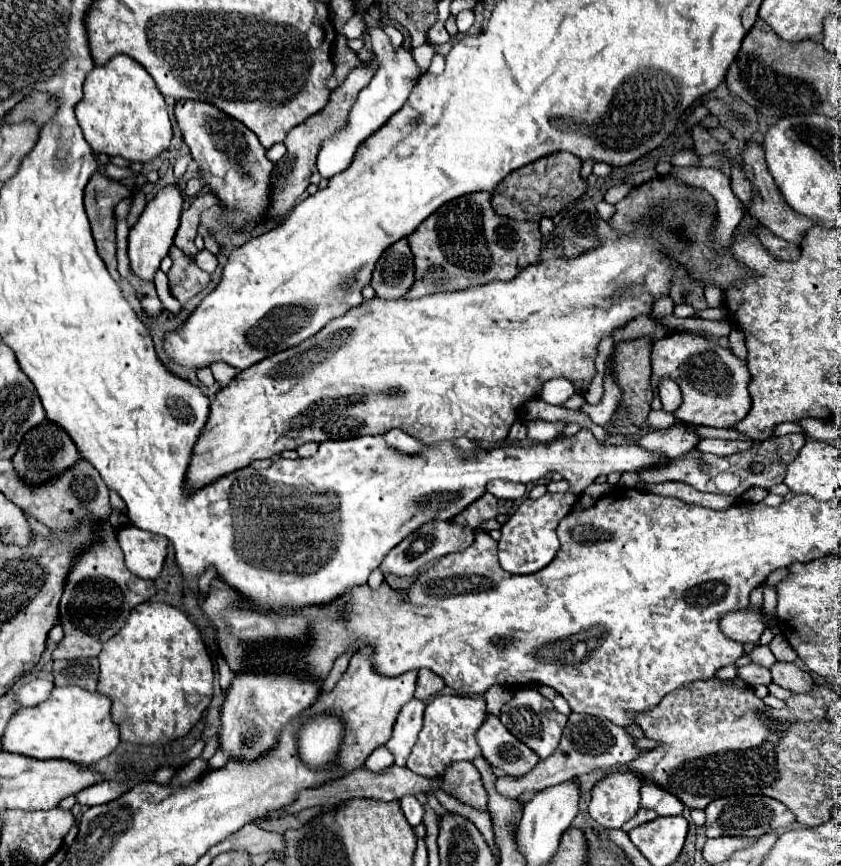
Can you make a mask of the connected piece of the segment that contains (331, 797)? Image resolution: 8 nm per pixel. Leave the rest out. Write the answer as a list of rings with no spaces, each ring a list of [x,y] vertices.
[[[392,766],[384,774],[372,774],[366,768],[358,768],[350,776],[340,778],[340,780],[334,780],[332,784],[326,784],[326,786],[320,786],[320,788],[312,788],[312,790],[300,792],[300,796],[296,798],[296,802],[292,802],[290,806],[286,806],[284,810],[290,812],[290,814],[296,814],[296,812],[300,812],[304,808],[312,808],[312,806],[334,806],[334,804],[342,804],[342,802],[346,802],[350,798],[372,798],[372,800],[392,802],[392,800],[402,800],[408,794],[412,794],[412,796],[416,796],[420,792],[430,794],[430,790],[440,788],[440,784],[442,784],[440,780],[424,778],[424,776],[414,774],[412,770],[400,768],[400,766]]]

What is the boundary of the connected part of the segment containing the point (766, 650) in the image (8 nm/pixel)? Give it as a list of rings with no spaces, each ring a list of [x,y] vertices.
[[[756,646],[756,648],[750,652],[750,658],[752,658],[752,662],[756,662],[756,664],[760,664],[760,666],[766,666],[766,668],[770,668],[770,666],[776,662],[770,646]]]

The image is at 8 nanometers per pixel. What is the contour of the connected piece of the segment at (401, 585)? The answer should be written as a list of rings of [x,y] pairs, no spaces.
[[[418,574],[408,576],[408,578],[398,578],[398,576],[386,576],[386,582],[395,590],[406,589],[410,584],[414,584],[417,580]]]

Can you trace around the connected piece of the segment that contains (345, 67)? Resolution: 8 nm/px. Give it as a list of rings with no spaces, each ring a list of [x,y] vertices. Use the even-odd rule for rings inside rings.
[[[344,36],[336,38],[334,50],[332,50],[332,58],[334,58],[334,74],[330,76],[330,84],[328,84],[330,90],[334,90],[338,84],[342,84],[342,80],[350,74],[350,70],[354,70],[354,68],[364,64],[358,58],[358,54],[348,48],[348,40]]]

